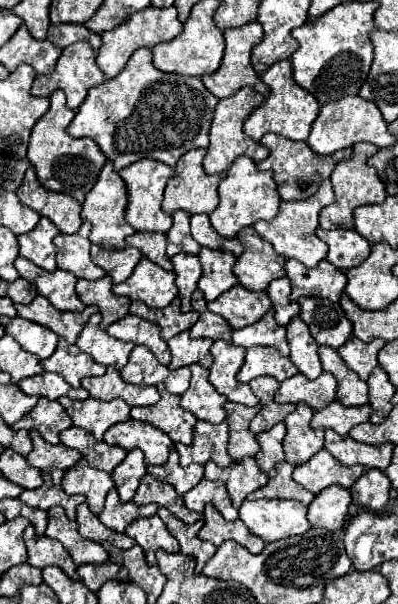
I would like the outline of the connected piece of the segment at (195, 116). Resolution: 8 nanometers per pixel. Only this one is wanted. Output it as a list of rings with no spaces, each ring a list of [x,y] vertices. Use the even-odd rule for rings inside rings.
[[[139,48],[121,74],[89,90],[89,96],[69,124],[69,134],[93,138],[117,170],[143,158],[175,166],[185,152],[209,146],[209,128],[217,102],[201,78],[161,74],[153,66],[151,50]]]

